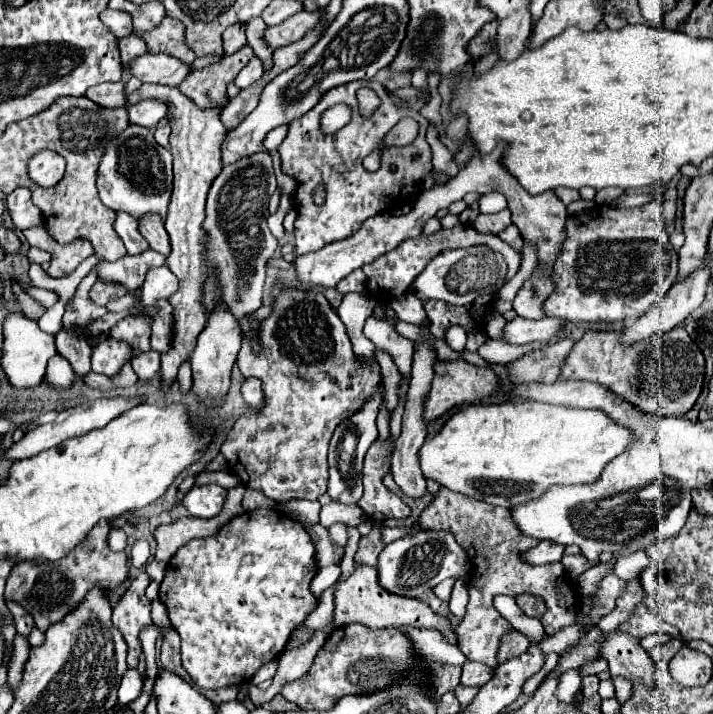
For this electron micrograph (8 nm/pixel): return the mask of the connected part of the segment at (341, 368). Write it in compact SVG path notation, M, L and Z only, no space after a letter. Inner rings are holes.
M275 287L275 289L273 289L273 297L275 297L275 301L273 301L275 311L271 313L269 319L265 319L265 321L261 323L261 331L259 331L259 339L261 339L261 343L263 343L261 353L253 353L253 351L251 351L249 335L245 335L245 337L243 337L241 351L239 351L239 357L237 357L237 367L239 367L239 371L241 371L245 377L257 377L257 379L261 379L261 383L263 383L263 395L265 395L265 405L263 405L263 409L259 409L259 411L247 409L247 411L235 421L233 429L227 433L225 443L221 445L221 453L223 453L225 459L229 461L229 469L231 469L235 475L239 475L239 479L241 479L241 483L243 483L245 487L249 487L249 489L261 489L267 497L271 497L271 499L275 499L275 501L279 501L279 503L291 501L291 499L309 499L309 501L317 501L317 497L325 493L325 483L327 483L327 449L329 449L329 441L331 441L331 435L333 435L335 427L341 423L341 419L353 415L353 411L357 411L357 407L361 407L361 403L365 403L365 399L369 399L367 395L373 395L375 385L377 385L377 381L381 379L381 375L379 375L379 367L369 369L367 365L357 363L355 353L353 353L353 349L351 349L351 341L349 341L349 337L347 337L346 327L343 325L343 321L339 319L339 315L331 309L331 305L323 293L297 291L297 289L279 289L279 287ZM315 304L318 305L319 311L323 314L325 318L324 321L319 321L319 319L317 319L317 323L315 323Z

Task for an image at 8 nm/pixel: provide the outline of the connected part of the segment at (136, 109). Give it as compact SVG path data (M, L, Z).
M145 99L135 105L127 105L129 121L137 123L141 127L157 127L157 123L167 115L169 105L161 99Z

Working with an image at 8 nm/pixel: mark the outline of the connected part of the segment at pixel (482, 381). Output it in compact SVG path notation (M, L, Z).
M435 357L435 367L433 367L435 375L431 381L431 389L425 397L425 419L431 423L435 421L439 415L447 413L449 409L461 405L461 403L475 403L477 399L485 399L489 395L493 395L497 391L497 377L489 367L475 367L469 361L465 361L463 357L457 357L453 361L441 361L439 357Z

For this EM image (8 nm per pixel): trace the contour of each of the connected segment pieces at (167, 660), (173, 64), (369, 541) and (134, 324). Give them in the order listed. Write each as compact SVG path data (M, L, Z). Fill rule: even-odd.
M169 631L163 635L163 645L161 645L161 667L165 671L171 671L175 675L179 675L181 679L185 679L189 683L189 675L187 671L181 667L181 657L179 657L179 635L177 631Z
M141 55L129 63L129 73L139 77L143 83L161 83L169 87L177 87L185 75L189 75L191 67L185 67L181 61L171 55Z
M373 529L367 537L363 537L359 541L359 549L357 549L357 555L355 555L355 561L357 563L365 563L365 565L377 565L377 557L379 553L383 551L383 541L381 541L381 533L379 529Z
M125 317L111 329L111 337L129 343L135 355L149 351L149 335L149 319L145 317Z

